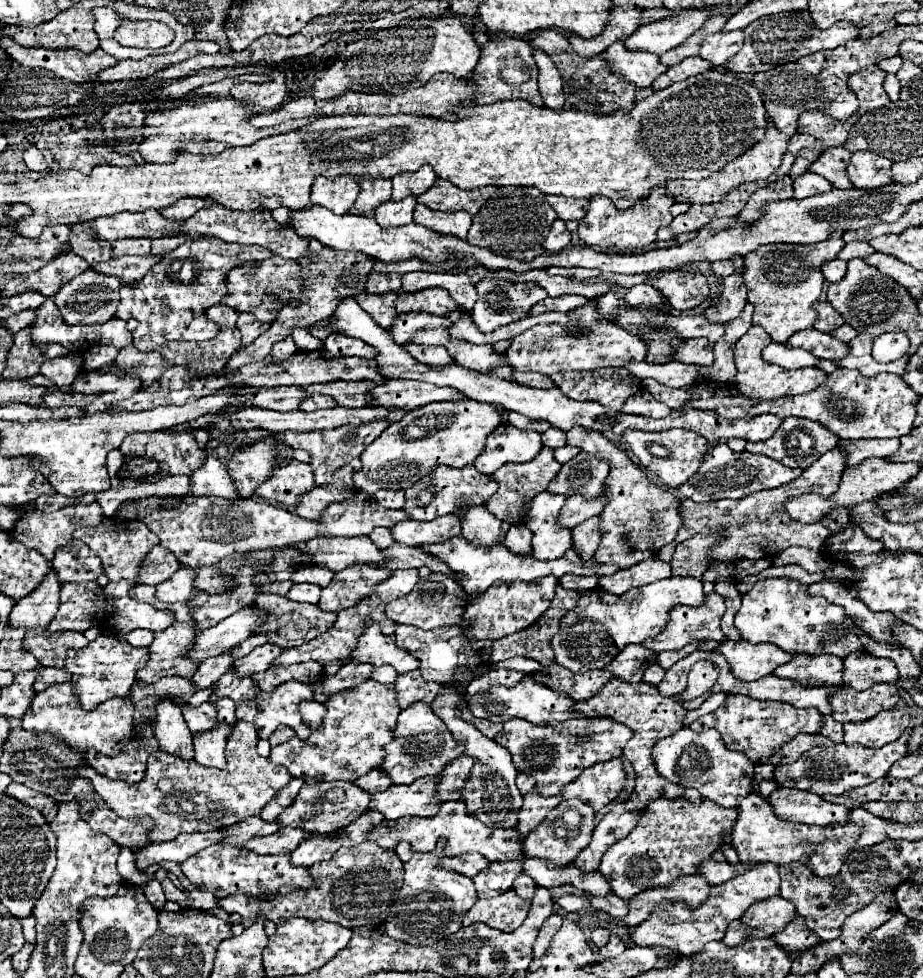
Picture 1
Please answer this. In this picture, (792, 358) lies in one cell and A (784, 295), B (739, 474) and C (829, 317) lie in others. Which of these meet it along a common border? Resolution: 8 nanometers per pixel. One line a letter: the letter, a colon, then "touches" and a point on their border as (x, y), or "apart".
A: touches (778, 342)
B: apart
C: apart

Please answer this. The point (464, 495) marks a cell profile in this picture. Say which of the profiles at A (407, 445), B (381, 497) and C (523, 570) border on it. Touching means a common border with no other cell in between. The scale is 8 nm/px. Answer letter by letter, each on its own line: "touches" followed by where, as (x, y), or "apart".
A: touches (433, 468)
B: touches (404, 499)
C: apart

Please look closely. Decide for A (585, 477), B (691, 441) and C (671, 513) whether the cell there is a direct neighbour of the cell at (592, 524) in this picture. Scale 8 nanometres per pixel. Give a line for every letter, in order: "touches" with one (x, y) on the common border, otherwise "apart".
A: apart
B: apart
C: touches (600, 537)

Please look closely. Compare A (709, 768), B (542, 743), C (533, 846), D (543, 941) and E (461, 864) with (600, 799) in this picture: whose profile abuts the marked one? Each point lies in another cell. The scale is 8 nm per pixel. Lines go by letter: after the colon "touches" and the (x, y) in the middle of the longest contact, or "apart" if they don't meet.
A: apart
B: touches (588, 767)
C: touches (582, 801)
D: apart
E: apart

